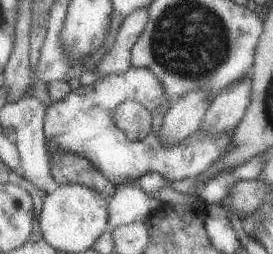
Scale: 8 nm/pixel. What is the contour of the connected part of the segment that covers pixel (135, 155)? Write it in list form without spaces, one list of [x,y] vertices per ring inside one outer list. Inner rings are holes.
[[[130,66],[121,74],[105,75],[93,84],[80,85],[77,89],[70,90],[61,100],[49,104],[44,114],[42,131],[48,150],[48,162],[51,151],[78,154],[85,157],[95,170],[114,185],[132,180],[135,182],[148,172],[159,174],[169,183],[182,178],[197,177],[227,150],[231,132],[210,135],[195,129],[177,144],[166,147],[158,139],[158,130],[170,103],[159,80],[149,69],[143,67]],[[123,99],[136,100],[152,116],[150,131],[145,138],[130,141],[127,135],[113,124],[112,110],[115,104]]]

